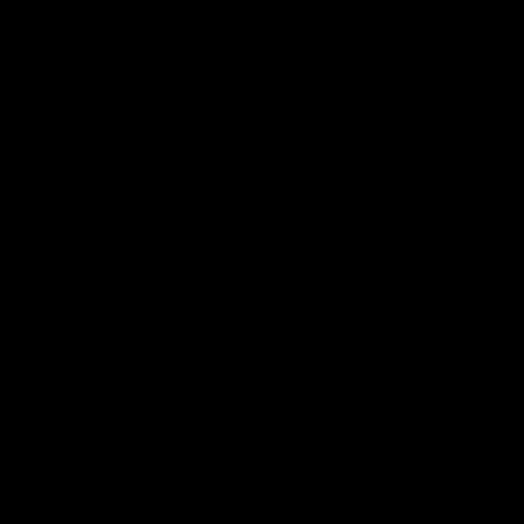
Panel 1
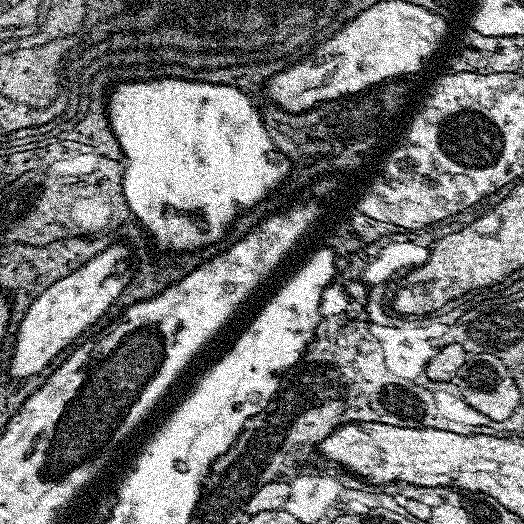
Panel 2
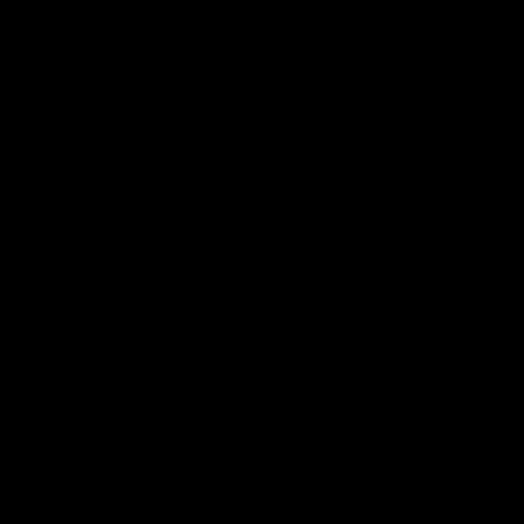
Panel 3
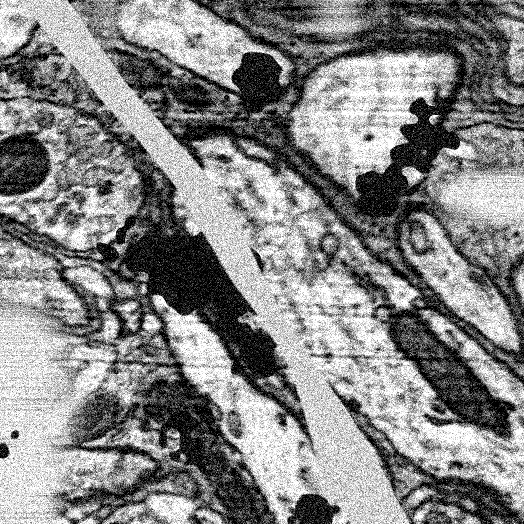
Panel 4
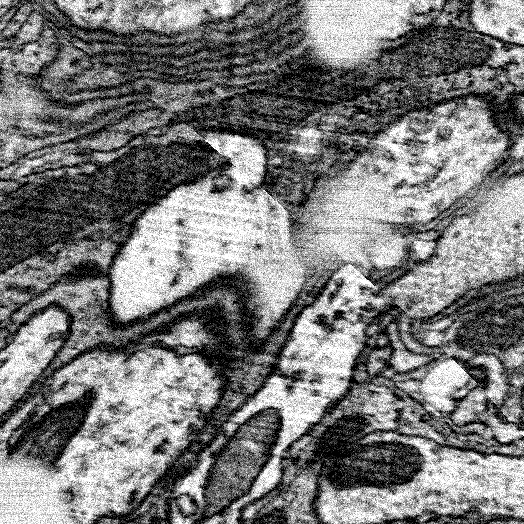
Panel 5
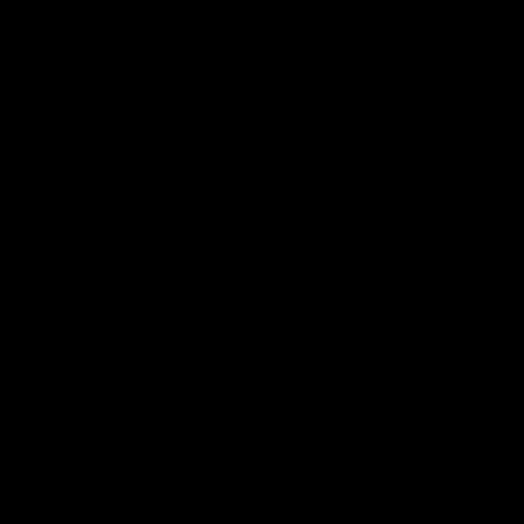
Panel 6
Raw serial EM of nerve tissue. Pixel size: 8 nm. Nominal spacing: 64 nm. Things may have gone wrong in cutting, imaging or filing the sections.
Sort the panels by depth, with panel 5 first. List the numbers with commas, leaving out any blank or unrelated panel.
5, 2, 4

